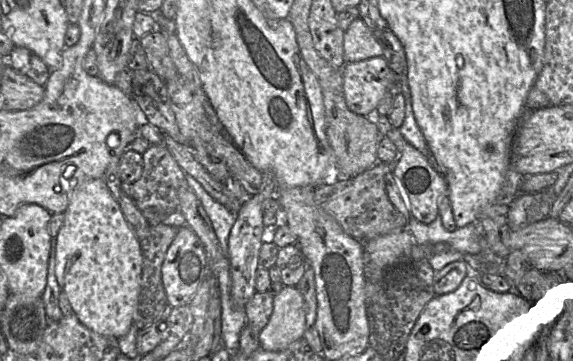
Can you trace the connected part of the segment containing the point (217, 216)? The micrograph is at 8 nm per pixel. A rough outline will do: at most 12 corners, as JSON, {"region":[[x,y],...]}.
{"region":[[192,176],[185,180],[212,224],[223,255],[237,213],[215,201]]}

